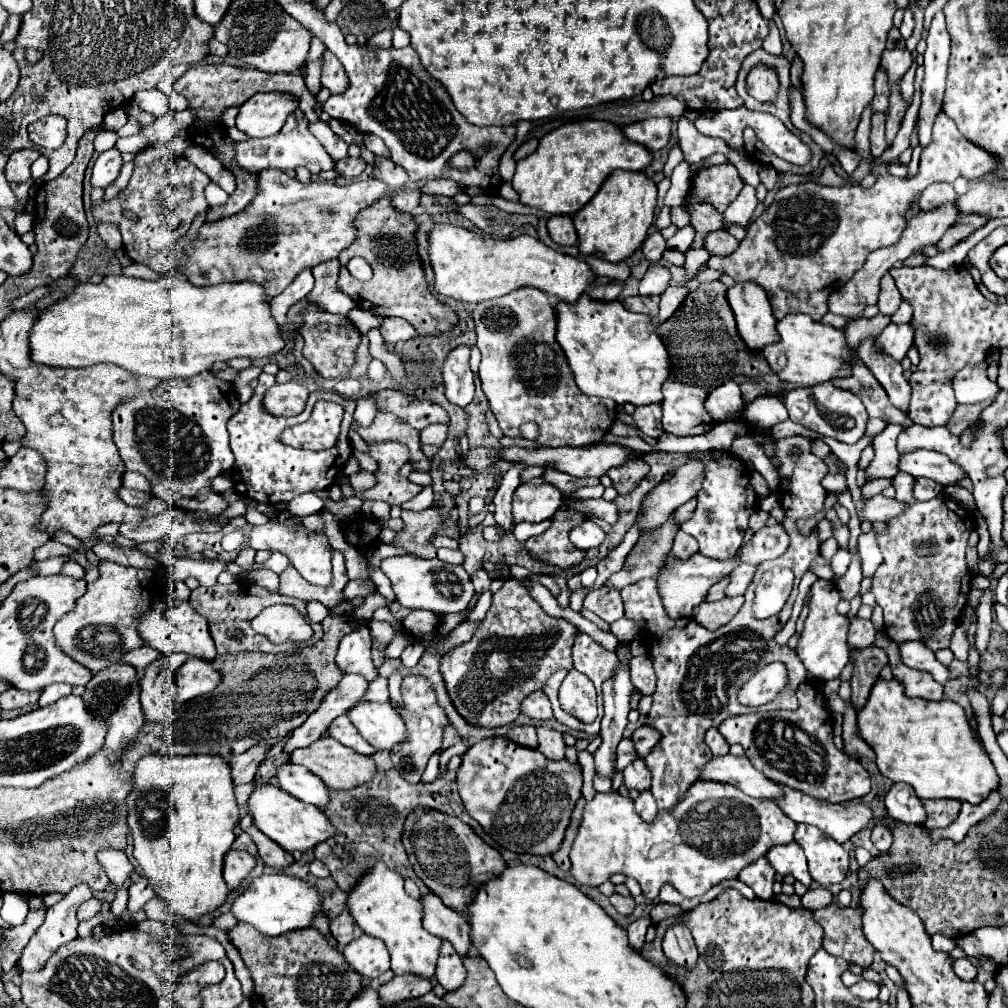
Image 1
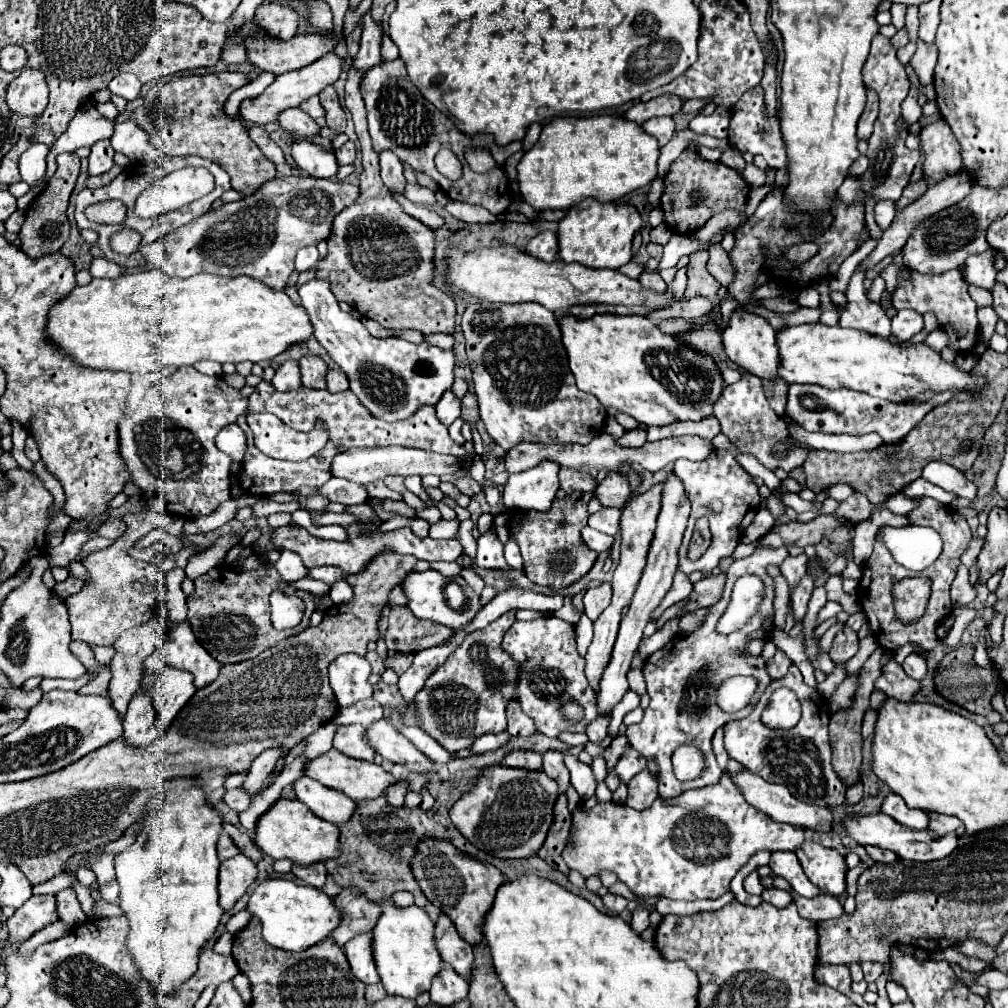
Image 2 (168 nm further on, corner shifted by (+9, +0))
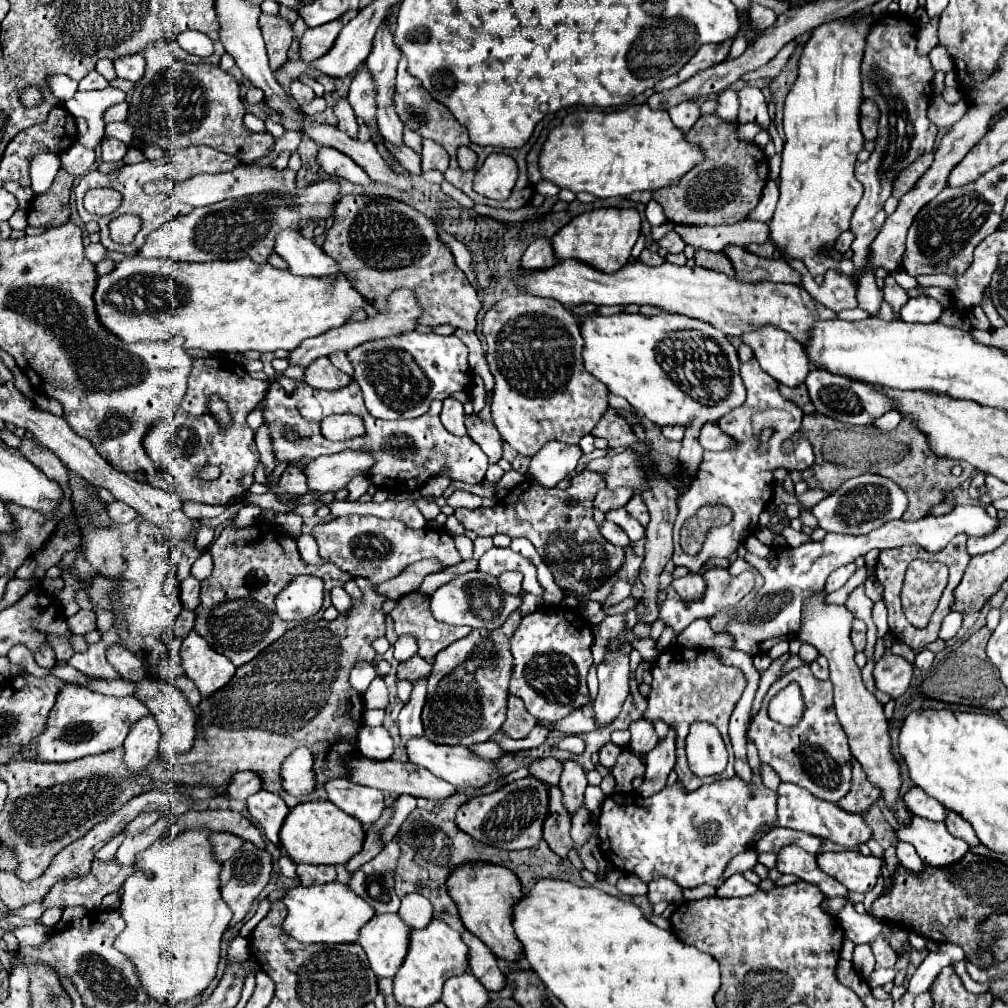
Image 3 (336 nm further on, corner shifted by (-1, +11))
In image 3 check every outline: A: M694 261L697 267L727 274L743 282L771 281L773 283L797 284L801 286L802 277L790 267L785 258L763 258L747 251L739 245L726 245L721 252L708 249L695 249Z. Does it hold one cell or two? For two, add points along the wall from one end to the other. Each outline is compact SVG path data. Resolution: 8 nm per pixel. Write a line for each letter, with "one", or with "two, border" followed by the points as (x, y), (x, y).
A: two, border (721, 251), (731, 262), (735, 277)

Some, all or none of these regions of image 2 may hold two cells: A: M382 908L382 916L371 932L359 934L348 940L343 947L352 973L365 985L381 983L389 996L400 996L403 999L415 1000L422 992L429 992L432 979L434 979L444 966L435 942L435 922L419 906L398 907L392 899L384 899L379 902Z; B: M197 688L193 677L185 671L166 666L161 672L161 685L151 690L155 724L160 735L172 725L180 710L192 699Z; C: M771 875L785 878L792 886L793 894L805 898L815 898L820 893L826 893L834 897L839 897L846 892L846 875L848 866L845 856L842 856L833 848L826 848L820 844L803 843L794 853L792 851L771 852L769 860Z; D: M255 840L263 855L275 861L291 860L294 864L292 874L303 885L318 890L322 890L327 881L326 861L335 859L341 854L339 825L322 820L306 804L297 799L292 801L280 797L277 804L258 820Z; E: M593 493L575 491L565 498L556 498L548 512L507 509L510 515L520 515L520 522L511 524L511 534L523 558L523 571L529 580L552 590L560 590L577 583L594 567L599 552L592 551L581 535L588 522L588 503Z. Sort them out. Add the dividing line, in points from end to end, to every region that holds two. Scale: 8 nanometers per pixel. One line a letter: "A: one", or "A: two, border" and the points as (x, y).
A: two, border (372, 931), (372, 952), (380, 982)
B: one
C: two, border (795, 853), (803, 873), (821, 892)
D: two, border (324, 863), (310, 863), (307, 866), (294, 865)
E: one

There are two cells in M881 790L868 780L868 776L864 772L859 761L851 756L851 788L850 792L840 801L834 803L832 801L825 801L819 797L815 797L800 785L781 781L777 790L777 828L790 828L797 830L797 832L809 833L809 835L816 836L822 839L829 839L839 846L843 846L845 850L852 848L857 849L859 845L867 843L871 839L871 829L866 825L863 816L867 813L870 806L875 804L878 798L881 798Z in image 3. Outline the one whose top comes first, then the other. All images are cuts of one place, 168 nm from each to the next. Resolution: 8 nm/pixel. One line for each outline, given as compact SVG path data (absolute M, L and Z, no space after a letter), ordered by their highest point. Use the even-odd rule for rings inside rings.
M851 756L850 792L837 802L838 805L850 813L865 816L870 806L881 797L881 790L868 780L862 765L854 756Z
M781 781L777 790L777 828L790 828L797 830L797 832L809 833L809 835L816 836L822 839L829 839L839 846L843 846L845 850L852 848L857 849L859 845L867 843L871 839L871 829L866 825L863 815L858 813L850 813L842 809L838 803L832 801L825 801L819 797L815 797L800 785Z

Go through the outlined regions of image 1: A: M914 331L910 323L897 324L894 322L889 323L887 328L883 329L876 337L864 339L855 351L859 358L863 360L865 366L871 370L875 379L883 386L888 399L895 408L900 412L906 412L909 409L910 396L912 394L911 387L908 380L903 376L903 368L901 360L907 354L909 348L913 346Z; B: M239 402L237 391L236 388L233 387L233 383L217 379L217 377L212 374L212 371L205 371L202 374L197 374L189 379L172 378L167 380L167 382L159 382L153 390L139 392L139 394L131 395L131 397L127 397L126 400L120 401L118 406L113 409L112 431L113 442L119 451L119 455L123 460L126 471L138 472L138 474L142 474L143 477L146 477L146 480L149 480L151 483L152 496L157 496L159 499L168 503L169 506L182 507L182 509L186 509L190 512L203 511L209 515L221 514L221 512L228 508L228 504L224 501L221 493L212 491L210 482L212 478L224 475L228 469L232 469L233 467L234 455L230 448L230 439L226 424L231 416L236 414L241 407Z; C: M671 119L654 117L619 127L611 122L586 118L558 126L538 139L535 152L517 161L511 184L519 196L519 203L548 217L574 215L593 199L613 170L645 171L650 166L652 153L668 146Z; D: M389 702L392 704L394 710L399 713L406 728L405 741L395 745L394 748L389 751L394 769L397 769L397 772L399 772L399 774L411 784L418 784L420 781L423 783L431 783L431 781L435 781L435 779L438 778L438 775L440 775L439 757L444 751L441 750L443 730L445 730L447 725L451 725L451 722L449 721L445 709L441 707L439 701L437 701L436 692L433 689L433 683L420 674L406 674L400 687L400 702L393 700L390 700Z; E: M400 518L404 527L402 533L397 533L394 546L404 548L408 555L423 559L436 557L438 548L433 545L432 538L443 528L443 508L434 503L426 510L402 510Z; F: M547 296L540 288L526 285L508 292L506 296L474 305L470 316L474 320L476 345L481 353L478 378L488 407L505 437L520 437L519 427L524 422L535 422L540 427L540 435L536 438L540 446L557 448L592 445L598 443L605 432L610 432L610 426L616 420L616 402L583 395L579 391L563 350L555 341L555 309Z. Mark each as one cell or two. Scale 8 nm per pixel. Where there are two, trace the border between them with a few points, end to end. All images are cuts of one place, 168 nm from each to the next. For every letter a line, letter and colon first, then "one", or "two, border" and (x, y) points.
A: two, border (874, 337), (874, 344), (885, 355), (899, 362)
B: one
C: two, border (621, 127), (620, 129), (629, 139), (641, 143), (651, 153)
D: two, border (440, 749), (428, 759), (421, 777), (422, 780)
E: one
F: one

